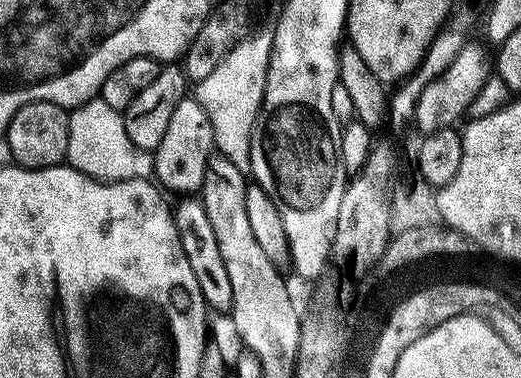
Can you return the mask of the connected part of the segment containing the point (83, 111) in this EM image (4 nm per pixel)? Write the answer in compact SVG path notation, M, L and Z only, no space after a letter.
M99 96L91 98L88 102L83 102L80 106L71 111L68 123L68 156L67 161L78 172L82 172L88 178L95 178L98 182L121 182L131 178L153 177L152 168L153 155L147 150L140 150L132 141L130 136L126 136L126 124L123 113L110 104L106 104Z

